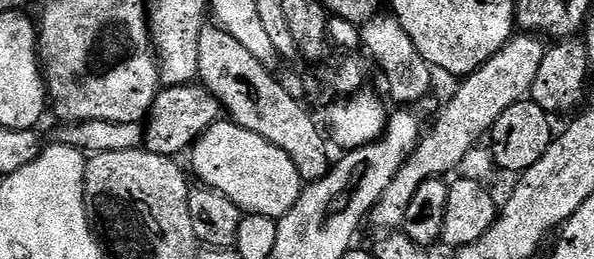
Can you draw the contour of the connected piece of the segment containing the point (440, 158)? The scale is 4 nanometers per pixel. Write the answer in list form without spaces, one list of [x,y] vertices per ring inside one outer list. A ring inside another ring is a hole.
[[[515,35],[488,63],[484,63],[469,77],[461,78],[454,98],[442,109],[434,130],[427,132],[418,142],[413,153],[407,157],[400,171],[388,183],[387,190],[381,199],[373,206],[370,212],[370,221],[386,230],[394,231],[401,228],[404,216],[407,215],[408,205],[412,201],[417,189],[425,181],[434,177],[445,178],[466,156],[470,148],[478,141],[478,136],[483,136],[484,131],[490,130],[518,101],[527,100],[530,96],[532,82],[536,79],[536,71],[540,71],[540,63],[544,59],[547,46],[542,45],[543,38],[538,35]],[[430,133],[430,134],[429,134]]]

